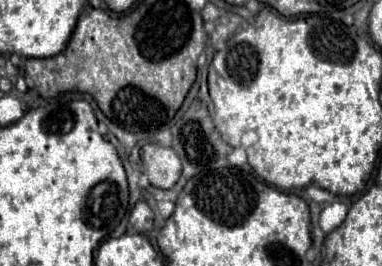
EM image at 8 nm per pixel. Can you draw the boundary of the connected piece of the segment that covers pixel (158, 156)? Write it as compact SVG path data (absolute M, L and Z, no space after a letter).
M146 144L140 150L142 172L156 188L172 188L180 174L182 162L172 148L164 148L160 144Z

